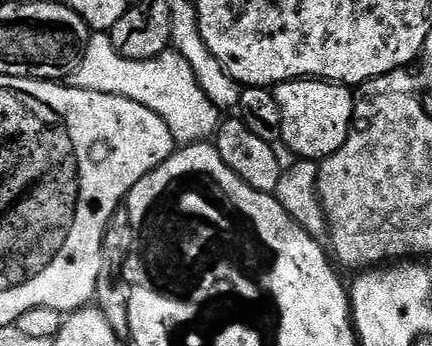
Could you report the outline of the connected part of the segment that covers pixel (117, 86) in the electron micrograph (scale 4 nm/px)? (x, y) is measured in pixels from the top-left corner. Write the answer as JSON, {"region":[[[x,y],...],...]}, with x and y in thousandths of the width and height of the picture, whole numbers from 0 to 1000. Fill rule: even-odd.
{"region":[[[245,98],[211,101],[194,168],[185,191],[157,223],[157,240],[167,254],[192,254],[206,266],[238,266],[262,277],[285,277],[306,295],[324,295],[343,318],[352,318],[389,364],[405,419],[465,416],[484,408],[491,393],[491,358],[486,370],[486,277],[458,246],[458,220],[449,197],[405,145],[373,150],[361,168],[340,173],[299,173],[287,168],[264,139],[264,124]]]}

